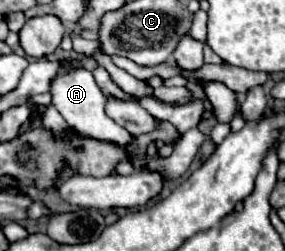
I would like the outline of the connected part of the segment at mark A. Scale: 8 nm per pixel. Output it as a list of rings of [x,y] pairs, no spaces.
[[[84,68],[64,70],[52,80],[52,104],[54,104],[54,108],[64,116],[64,120],[80,136],[86,136],[86,138],[92,138],[92,140],[100,140],[100,142],[110,142],[110,144],[116,144],[120,148],[128,148],[134,142],[134,136],[126,128],[120,128],[112,118],[106,116],[104,104],[108,100],[110,98],[104,96],[104,92],[100,92],[92,72],[88,72]]]

